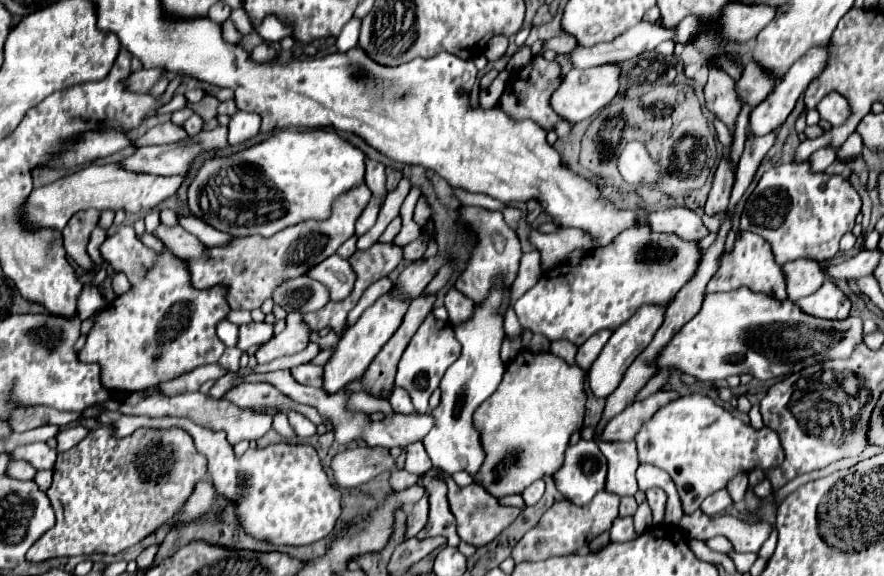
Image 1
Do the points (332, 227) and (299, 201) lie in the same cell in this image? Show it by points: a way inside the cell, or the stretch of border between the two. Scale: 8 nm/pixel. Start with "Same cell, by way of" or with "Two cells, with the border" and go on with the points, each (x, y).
Two cells, with the border (232, 237), (252, 235), (269, 237), (305, 220), (327, 220), (327, 218), (331, 217), (333, 204), (341, 196)

